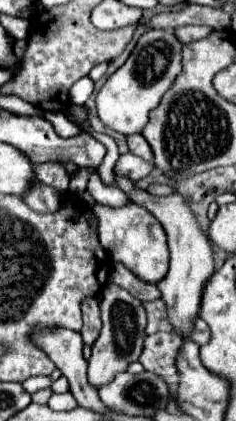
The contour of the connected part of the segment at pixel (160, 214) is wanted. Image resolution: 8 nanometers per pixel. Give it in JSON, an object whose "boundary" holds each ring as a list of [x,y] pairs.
{"boundary":[[[116,177],[118,187],[136,203],[144,205],[148,211],[154,213],[154,217],[162,223],[166,235],[168,235],[168,247],[170,247],[170,271],[160,279],[156,285],[162,293],[162,299],[168,305],[168,319],[176,331],[188,331],[192,327],[192,321],[198,315],[198,305],[200,305],[200,293],[204,287],[204,281],[208,279],[208,273],[216,267],[214,263],[214,253],[212,245],[206,239],[196,213],[190,207],[190,201],[182,193],[170,193],[164,197],[150,195],[148,191],[138,191],[134,189],[132,181],[126,181],[122,177]]]}

